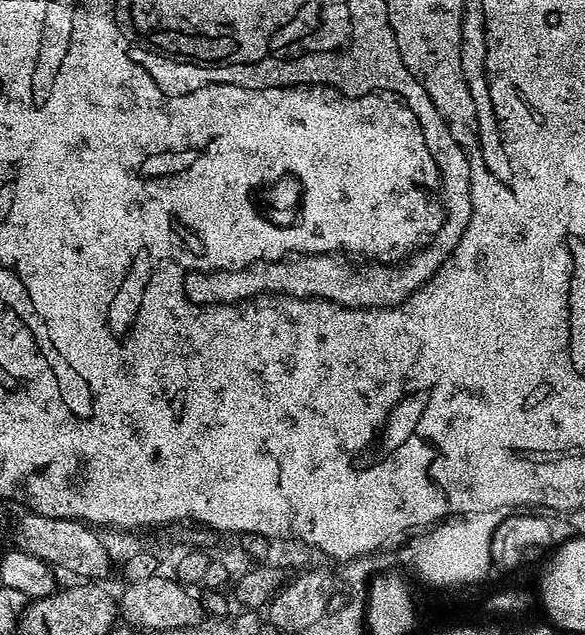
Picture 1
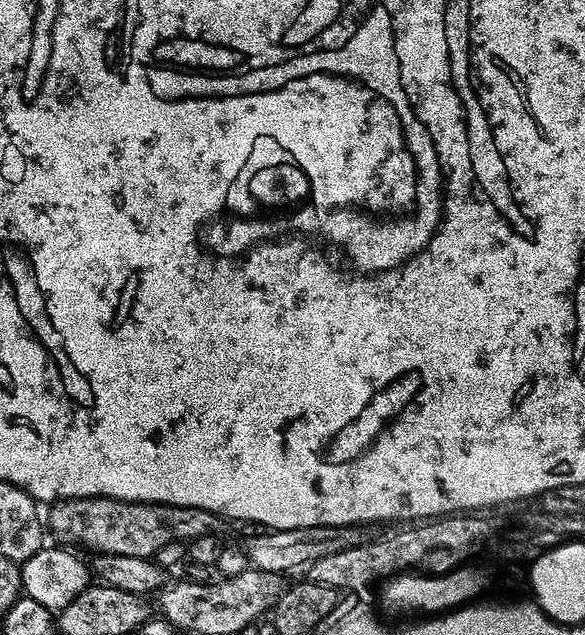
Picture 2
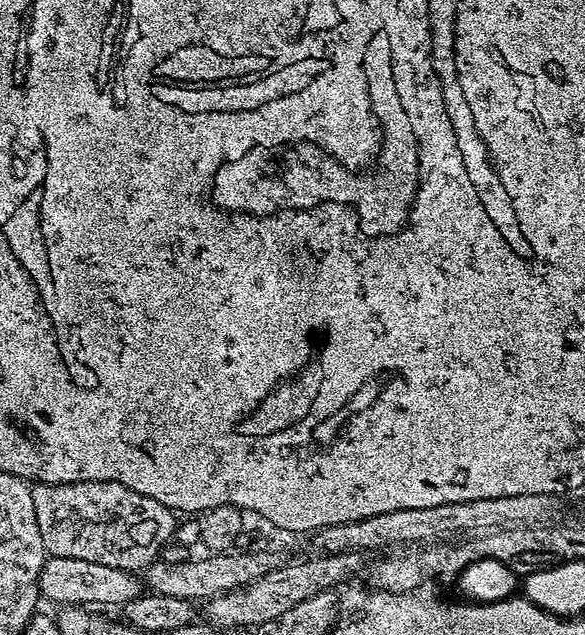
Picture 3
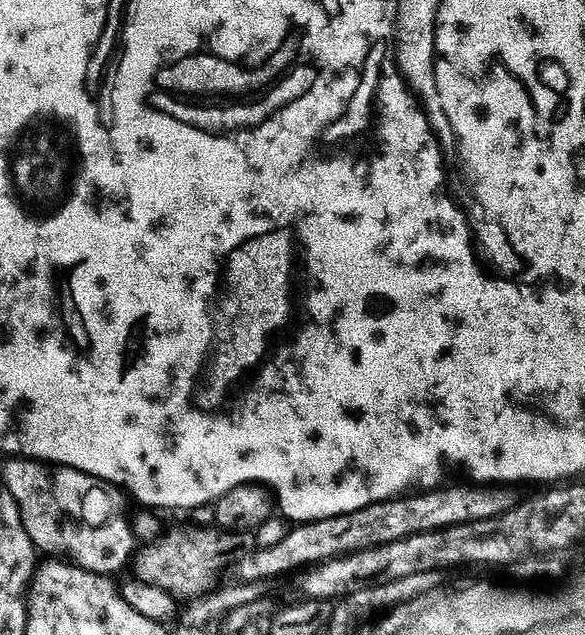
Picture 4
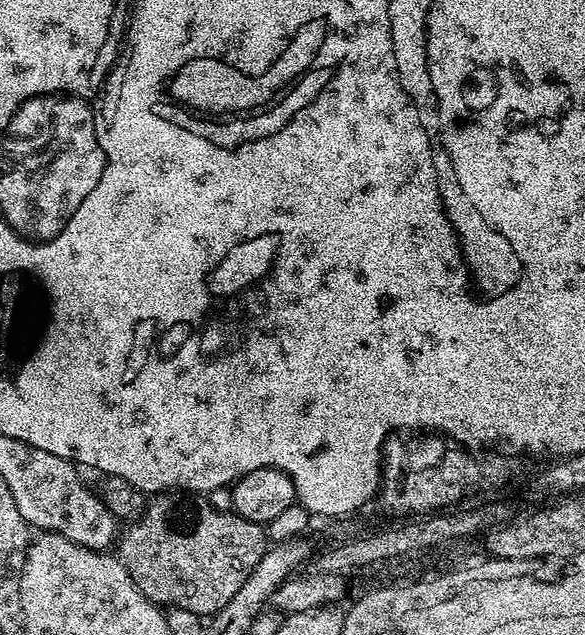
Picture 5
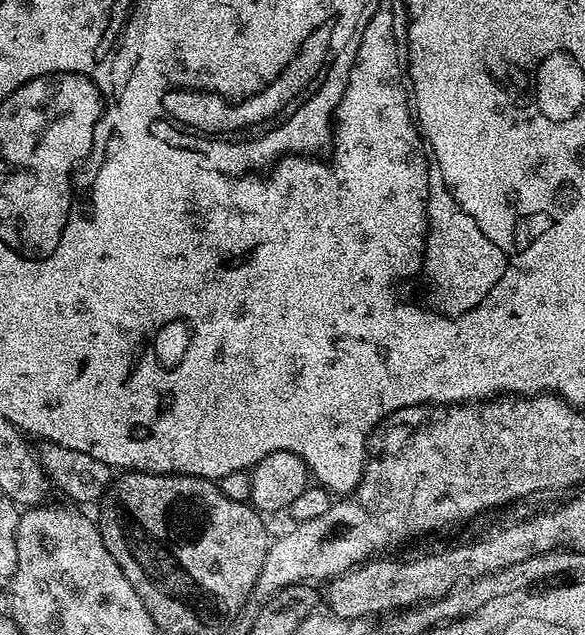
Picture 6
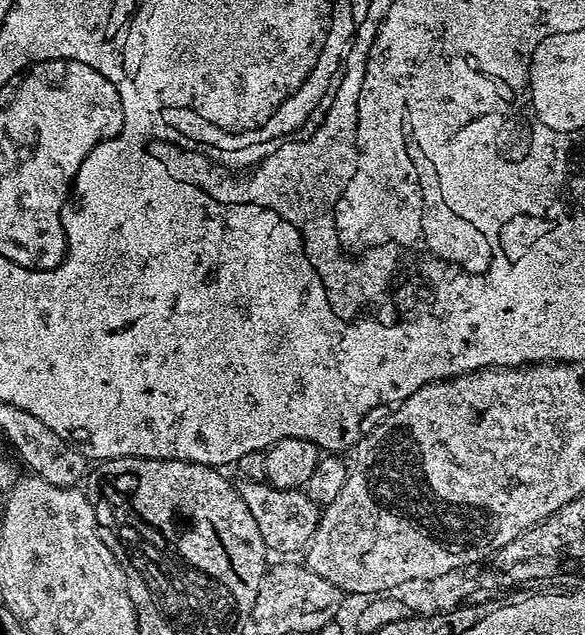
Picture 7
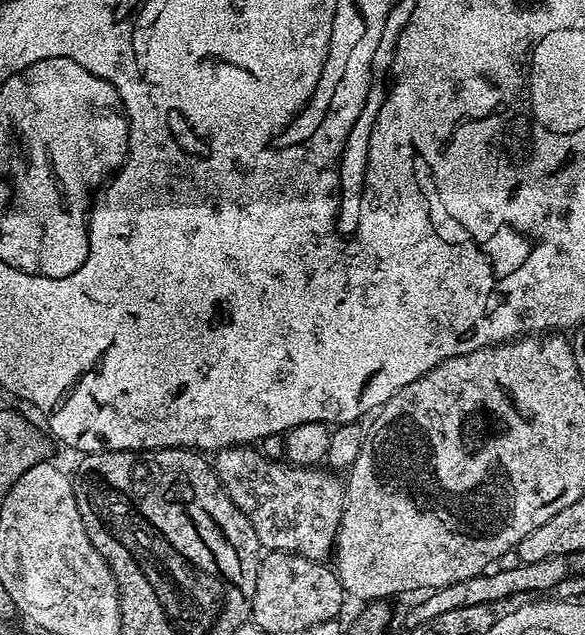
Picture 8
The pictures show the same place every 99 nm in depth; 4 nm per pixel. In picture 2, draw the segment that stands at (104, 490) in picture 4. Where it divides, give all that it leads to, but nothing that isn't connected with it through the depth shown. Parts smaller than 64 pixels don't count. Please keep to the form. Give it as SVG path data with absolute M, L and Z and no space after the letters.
M87 496L73 500L58 500L46 512L46 528L64 546L81 544L92 554L126 554L130 558L155 557L162 546L170 542L187 545L203 536L215 536L221 530L221 517L201 508L173 504L129 504L126 500L111 500L105 496Z

